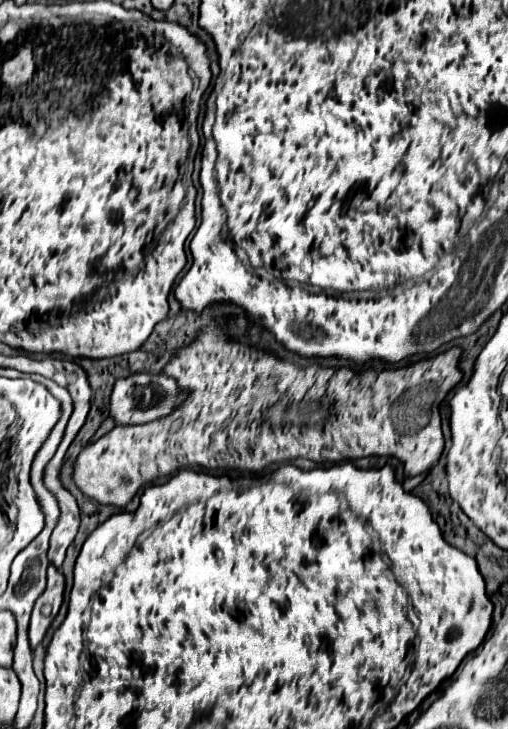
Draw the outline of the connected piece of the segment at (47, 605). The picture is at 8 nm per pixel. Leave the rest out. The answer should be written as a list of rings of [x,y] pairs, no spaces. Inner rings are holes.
[[[51,564],[47,572],[47,588],[35,602],[31,616],[31,626],[29,626],[31,648],[35,648],[43,640],[47,628],[55,620],[63,602],[63,590],[65,590],[65,576]]]

